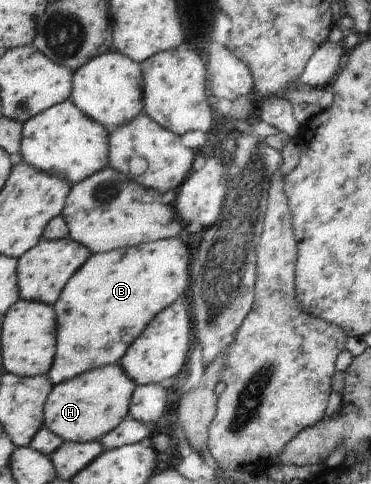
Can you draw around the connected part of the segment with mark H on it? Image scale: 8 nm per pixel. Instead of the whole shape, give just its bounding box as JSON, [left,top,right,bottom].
[45,362,137,443]

